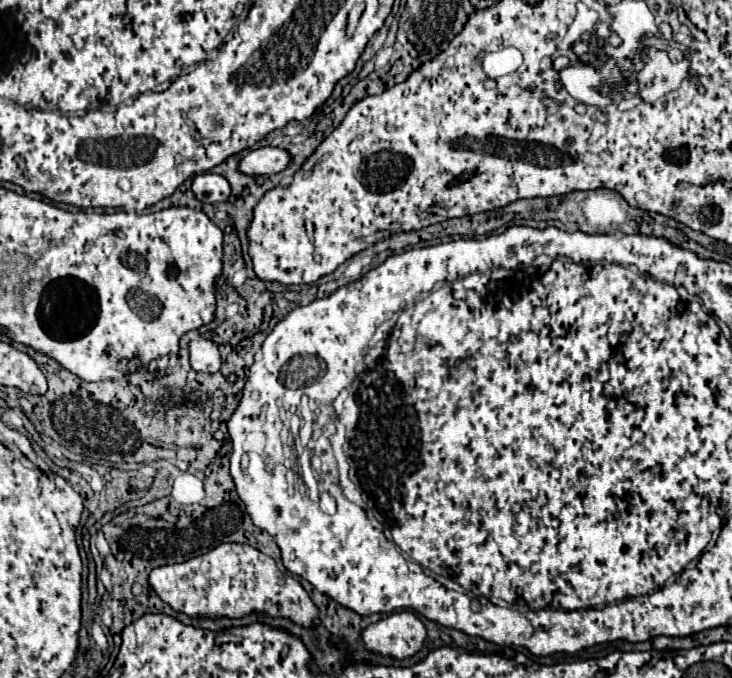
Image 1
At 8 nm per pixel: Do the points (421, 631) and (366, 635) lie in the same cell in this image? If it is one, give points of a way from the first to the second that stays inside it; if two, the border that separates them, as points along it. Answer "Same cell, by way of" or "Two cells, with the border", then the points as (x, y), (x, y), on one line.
Same cell, by way of (403, 631)

